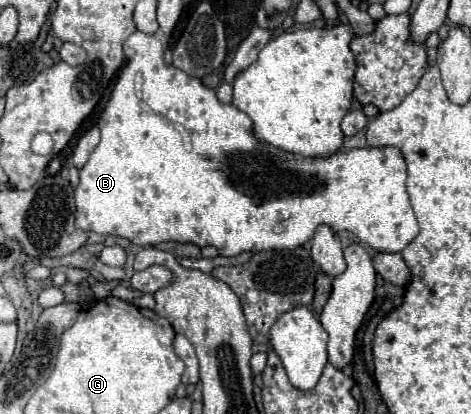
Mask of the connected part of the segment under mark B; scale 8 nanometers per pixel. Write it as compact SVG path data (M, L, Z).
M134 32L126 42L124 42L124 54L128 58L126 66L120 70L116 86L112 90L110 102L106 104L98 128L102 132L100 144L94 148L90 154L88 162L80 170L80 184L74 192L76 198L76 226L86 232L96 232L96 234L112 234L120 238L128 238L136 246L156 246L160 242L190 242L198 244L200 248L204 246L216 246L222 256L238 256L240 252L262 252L262 250L282 250L282 248L298 248L304 242L312 238L316 232L316 226L326 224L332 230L348 230L354 232L364 244L368 244L376 252L402 252L420 232L416 216L412 212L408 194L406 194L406 162L400 154L398 148L356 148L350 152L336 152L328 158L306 158L298 154L284 152L280 148L274 148L266 142L260 142L252 134L252 122L248 114L240 112L234 104L224 104L216 98L216 92L212 88L206 88L198 78L192 78L184 74L182 70L176 70L174 66L164 64L164 44L158 40L158 36L144 34L144 32Z

